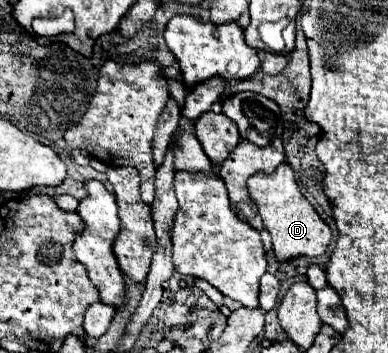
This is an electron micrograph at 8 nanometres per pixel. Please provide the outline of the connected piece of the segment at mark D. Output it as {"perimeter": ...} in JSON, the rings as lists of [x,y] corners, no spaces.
{"perimeter":[[[281,162],[277,170],[269,176],[257,172],[257,176],[249,178],[247,188],[249,188],[249,196],[259,206],[259,214],[263,218],[265,228],[271,232],[273,250],[279,260],[289,260],[297,256],[321,256],[327,250],[333,236],[331,228],[323,222],[317,210],[301,194],[291,164]]]}

